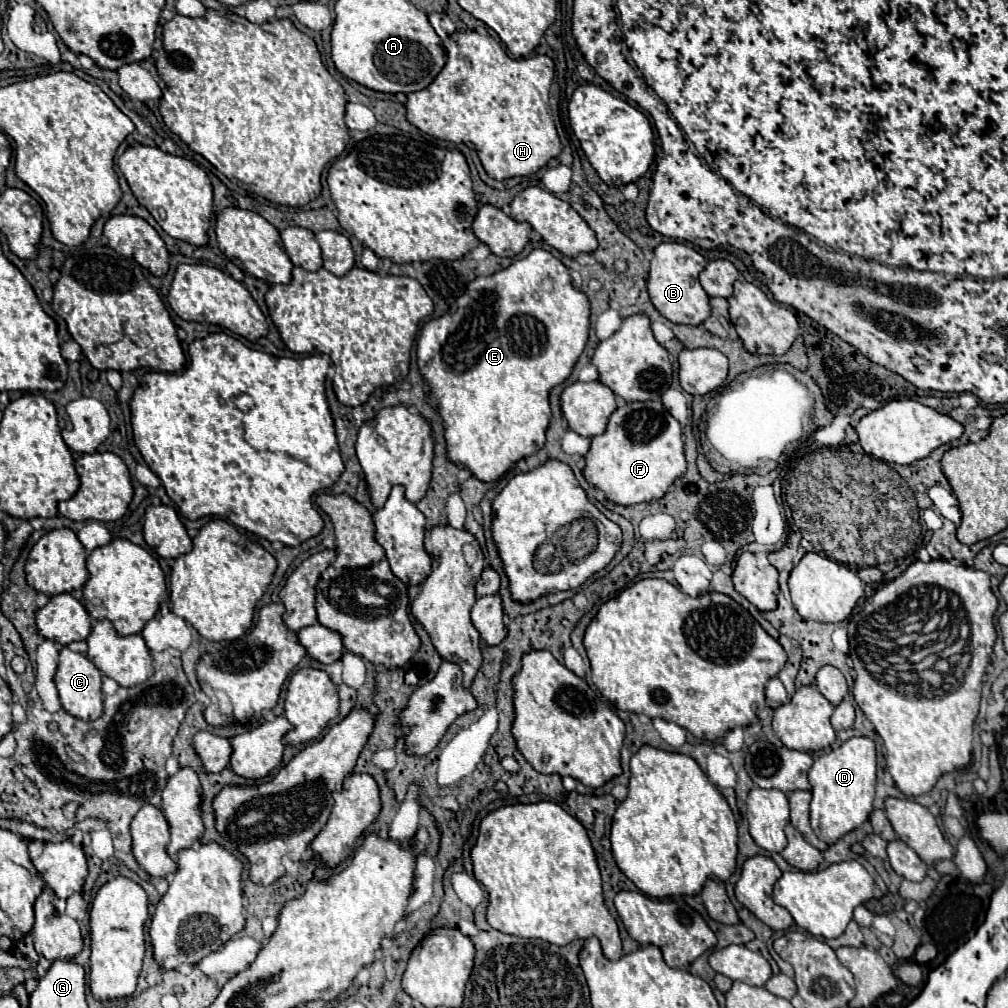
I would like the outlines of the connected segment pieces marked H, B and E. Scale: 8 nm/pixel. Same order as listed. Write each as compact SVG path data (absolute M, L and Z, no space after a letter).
M472 30L450 34L444 40L444 48L446 66L442 68L442 72L428 88L408 94L406 118L410 124L440 140L448 140L454 144L474 144L486 174L496 180L530 176L546 166L550 158L556 158L560 154L562 144L558 140L558 132L548 104L548 92L554 80L554 62L548 56L512 58L502 50L496 38Z
M664 242L654 248L654 258L650 262L648 274L648 294L652 304L660 310L664 318L674 324L688 324L698 326L710 316L710 296L698 282L698 274L706 268L708 260L698 254L694 248L682 242Z
M536 248L526 258L490 276L474 278L456 300L456 308L422 326L416 350L420 374L428 380L444 420L448 456L464 464L482 482L498 480L520 458L536 454L550 424L550 390L574 370L590 330L590 300L572 284L570 270L548 250Z

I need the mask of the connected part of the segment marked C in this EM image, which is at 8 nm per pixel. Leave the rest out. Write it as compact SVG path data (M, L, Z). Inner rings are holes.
M62 648L54 680L66 712L80 720L102 716L102 672L84 654Z

